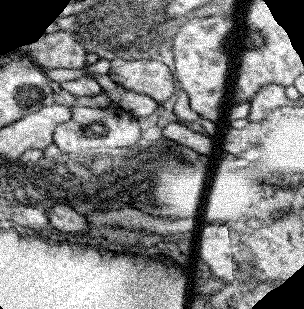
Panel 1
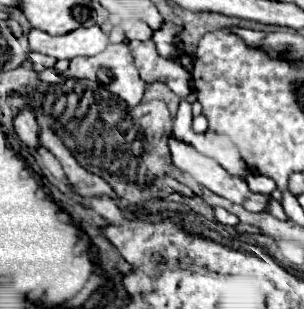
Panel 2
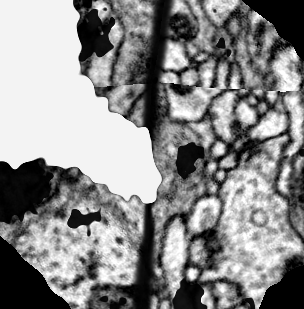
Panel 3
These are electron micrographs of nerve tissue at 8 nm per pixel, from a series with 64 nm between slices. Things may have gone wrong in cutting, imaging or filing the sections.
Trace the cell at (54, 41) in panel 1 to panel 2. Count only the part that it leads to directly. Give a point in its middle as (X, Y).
(144, 9)

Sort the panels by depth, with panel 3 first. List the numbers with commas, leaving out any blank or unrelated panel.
3, 2, 1

